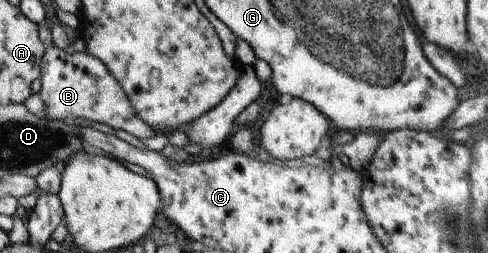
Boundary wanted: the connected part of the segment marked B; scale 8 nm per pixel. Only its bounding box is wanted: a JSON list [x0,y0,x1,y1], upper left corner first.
[39,45,159,139]

